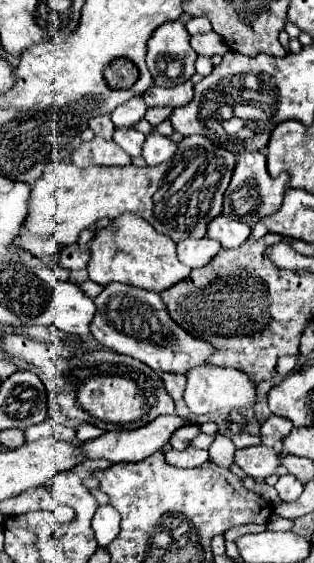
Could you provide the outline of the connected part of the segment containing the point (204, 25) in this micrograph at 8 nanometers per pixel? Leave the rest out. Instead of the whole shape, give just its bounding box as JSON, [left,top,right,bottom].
[186,17,212,33]

